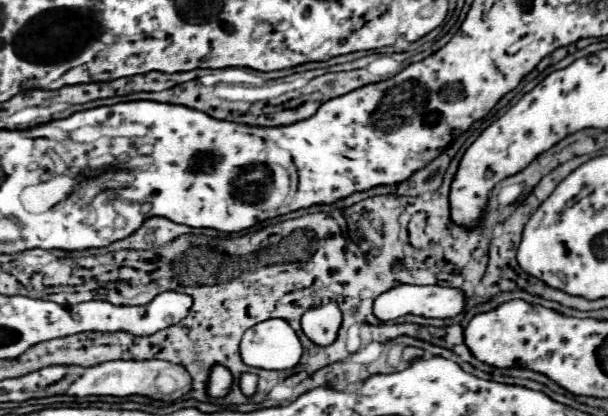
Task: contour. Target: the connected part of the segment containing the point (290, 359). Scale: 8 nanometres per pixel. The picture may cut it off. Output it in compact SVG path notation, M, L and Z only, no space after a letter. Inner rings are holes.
M269 319L244 333L240 355L248 367L280 371L298 365L302 345L294 329L284 319Z

